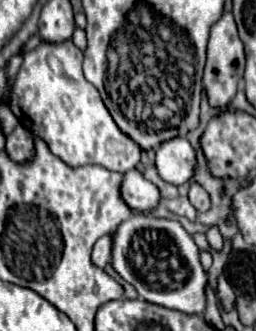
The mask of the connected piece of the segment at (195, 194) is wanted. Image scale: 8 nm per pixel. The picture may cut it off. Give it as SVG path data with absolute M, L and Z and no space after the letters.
M192 183L190 185L190 193L188 193L188 199L190 203L196 207L196 211L204 213L212 207L212 201L210 201L210 195L204 191L204 187L200 187L198 183Z

